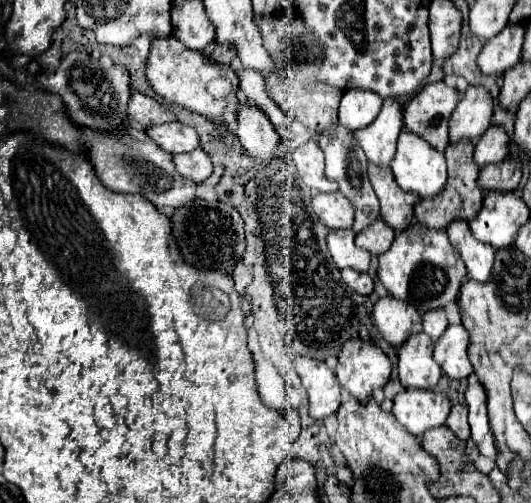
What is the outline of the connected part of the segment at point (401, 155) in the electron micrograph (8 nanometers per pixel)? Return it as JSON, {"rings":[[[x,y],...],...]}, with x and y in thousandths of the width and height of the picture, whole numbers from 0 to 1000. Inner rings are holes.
{"rings":[[[765,254],[750,270],[750,298],[746,298],[746,310],[734,326],[734,334],[738,334],[753,374],[757,378],[776,378],[791,394],[821,390],[840,366],[840,314],[836,314],[836,302],[829,302],[821,294],[810,294],[810,286],[802,286],[802,278],[795,278],[791,270],[780,270],[776,262],[765,262]]]}

